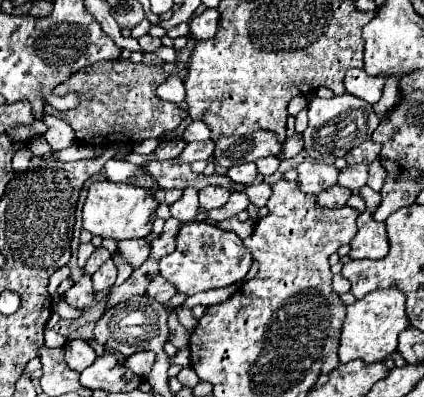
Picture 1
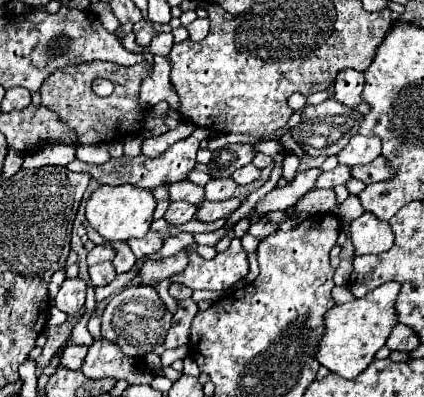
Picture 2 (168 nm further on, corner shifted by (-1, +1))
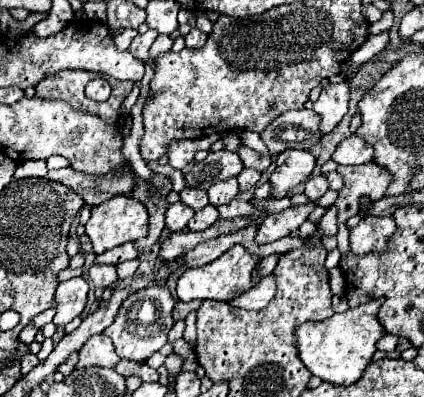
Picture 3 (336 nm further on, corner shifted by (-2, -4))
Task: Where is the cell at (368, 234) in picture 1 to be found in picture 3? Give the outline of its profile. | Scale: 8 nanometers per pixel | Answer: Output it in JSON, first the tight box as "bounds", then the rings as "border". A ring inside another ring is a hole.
{"bounds":[350,217,396,255],"border":[[[364,217],[350,231],[352,253],[356,255],[384,253],[388,251],[394,233],[396,233],[396,225],[392,217]]]}

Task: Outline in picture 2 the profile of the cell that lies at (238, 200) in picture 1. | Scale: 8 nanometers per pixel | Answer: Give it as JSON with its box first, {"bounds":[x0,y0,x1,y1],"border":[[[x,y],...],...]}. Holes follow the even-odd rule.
{"bounds":[197,198,241,222],"border":[[[229,198],[229,200],[223,200],[223,202],[203,200],[201,206],[197,208],[197,220],[201,220],[201,222],[215,222],[215,220],[235,212],[239,208],[239,204],[241,204],[241,200],[237,200],[237,198]]]}

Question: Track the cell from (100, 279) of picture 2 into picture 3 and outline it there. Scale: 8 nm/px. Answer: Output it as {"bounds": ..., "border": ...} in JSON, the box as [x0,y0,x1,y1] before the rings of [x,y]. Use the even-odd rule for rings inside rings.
{"bounds":[90,265,118,287],"border":[[[92,265],[90,267],[90,279],[94,281],[96,287],[110,287],[118,279],[116,267],[112,267],[112,265]]]}

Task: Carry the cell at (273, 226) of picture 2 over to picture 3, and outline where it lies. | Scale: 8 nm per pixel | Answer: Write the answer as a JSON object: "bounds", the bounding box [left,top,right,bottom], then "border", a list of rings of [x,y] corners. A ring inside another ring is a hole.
{"bounds":[256,201,318,245],"border":[[[314,201],[306,203],[306,205],[300,205],[300,207],[290,207],[286,211],[280,211],[280,213],[274,213],[274,215],[268,215],[260,221],[260,227],[258,227],[258,233],[256,233],[256,243],[262,245],[262,243],[272,243],[272,241],[278,241],[286,235],[290,235],[294,229],[298,229],[306,219],[308,215],[316,209],[318,205]]]}

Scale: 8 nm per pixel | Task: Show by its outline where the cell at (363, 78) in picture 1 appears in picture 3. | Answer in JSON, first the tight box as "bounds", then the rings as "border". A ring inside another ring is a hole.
{"bounds":[314,81,350,133],"border":[[[350,81],[332,83],[320,93],[318,101],[314,103],[314,111],[322,117],[320,123],[322,133],[330,133],[340,123],[340,119],[348,113],[348,101],[350,101]]]}

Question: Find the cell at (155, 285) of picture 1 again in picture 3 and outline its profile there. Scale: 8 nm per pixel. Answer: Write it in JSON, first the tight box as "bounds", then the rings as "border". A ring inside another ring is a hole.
{"bounds":[172,301,202,321],"border":[[[178,301],[178,303],[174,305],[172,317],[174,317],[176,321],[178,321],[178,319],[184,319],[190,311],[196,311],[196,309],[200,307],[200,303],[202,303],[202,301],[192,301],[192,303],[180,303],[180,301]]]}

